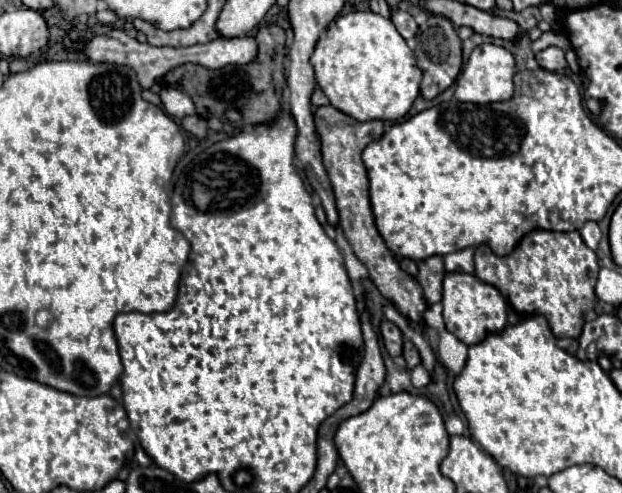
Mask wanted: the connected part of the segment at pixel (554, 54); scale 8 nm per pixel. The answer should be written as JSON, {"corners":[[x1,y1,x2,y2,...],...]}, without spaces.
{"corners":[[549,46,549,48,541,50,541,52,537,52,535,58,537,58,537,64,541,68,551,70,551,72,561,72,567,66,565,52,561,48,557,48,557,46]]}

